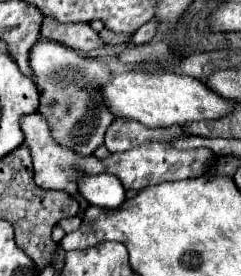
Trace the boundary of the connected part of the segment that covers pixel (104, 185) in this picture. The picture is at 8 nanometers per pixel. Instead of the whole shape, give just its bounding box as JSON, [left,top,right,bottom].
[78,175,126,209]

